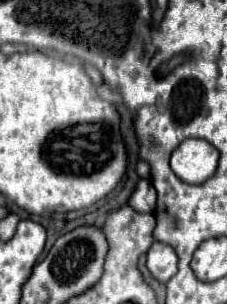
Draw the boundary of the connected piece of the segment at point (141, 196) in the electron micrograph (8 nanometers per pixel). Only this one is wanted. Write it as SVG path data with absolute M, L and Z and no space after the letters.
M141 180L129 198L129 206L135 208L137 212L153 212L157 202L157 192L149 180Z

